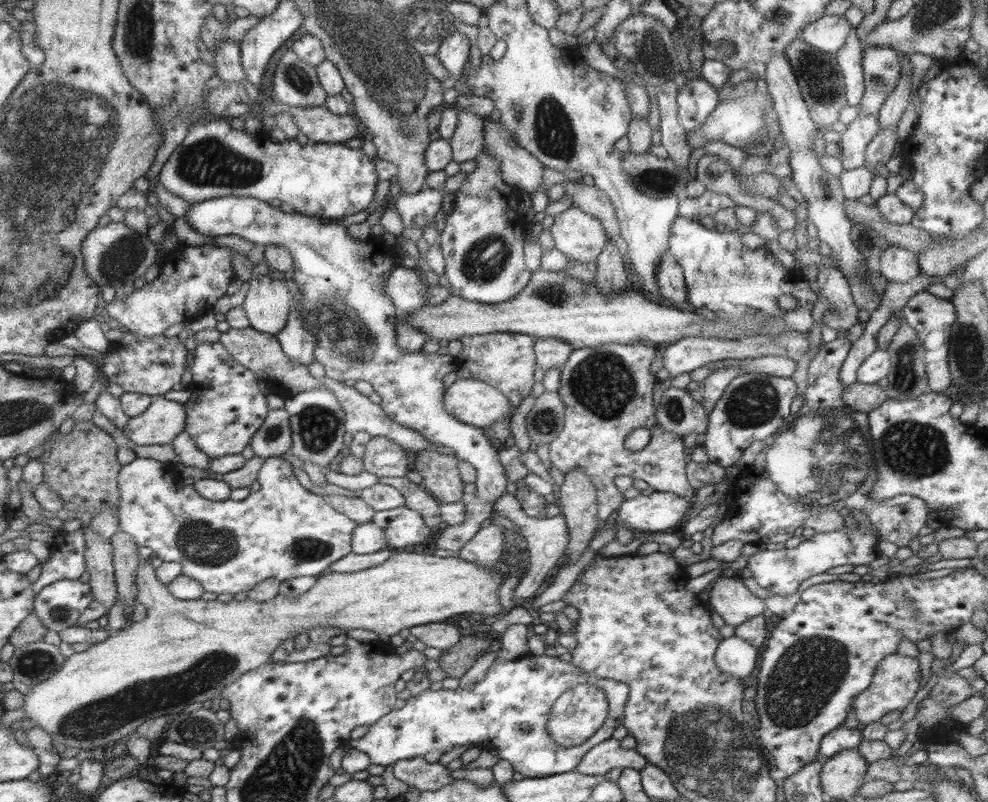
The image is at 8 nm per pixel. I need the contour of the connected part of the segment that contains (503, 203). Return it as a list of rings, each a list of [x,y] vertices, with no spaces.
[[[483,148],[475,158],[475,169],[466,174],[467,178],[454,193],[454,206],[445,216],[443,230],[438,235],[439,249],[444,260],[444,276],[453,294],[467,301],[495,305],[514,298],[531,279],[532,273],[525,267],[523,244],[526,240],[524,231],[526,221],[517,212],[522,192],[516,187],[503,182],[501,168],[495,156]]]

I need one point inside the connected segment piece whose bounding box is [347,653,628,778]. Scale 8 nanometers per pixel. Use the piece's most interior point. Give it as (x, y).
(508, 710)

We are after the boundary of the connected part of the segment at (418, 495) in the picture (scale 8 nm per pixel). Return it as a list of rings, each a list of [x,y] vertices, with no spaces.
[[[381,476],[378,477],[377,483],[396,488],[403,495],[404,505],[415,510],[431,530],[437,531],[443,526],[439,518],[439,502],[421,484],[415,484],[405,476]]]

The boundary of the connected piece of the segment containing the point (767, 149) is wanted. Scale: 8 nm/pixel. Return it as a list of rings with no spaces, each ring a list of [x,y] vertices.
[[[759,83],[755,91],[751,91],[749,95],[745,95],[741,99],[718,103],[711,114],[705,118],[705,122],[701,122],[699,128],[695,126],[693,132],[685,134],[687,145],[691,147],[691,150],[703,146],[705,141],[721,140],[731,146],[742,149],[746,154],[771,155],[773,142],[777,138],[781,138],[784,141],[785,137],[781,135],[779,121],[777,121],[777,115],[773,110],[771,99],[769,95],[764,96],[761,93],[761,86],[763,86],[763,83]]]

